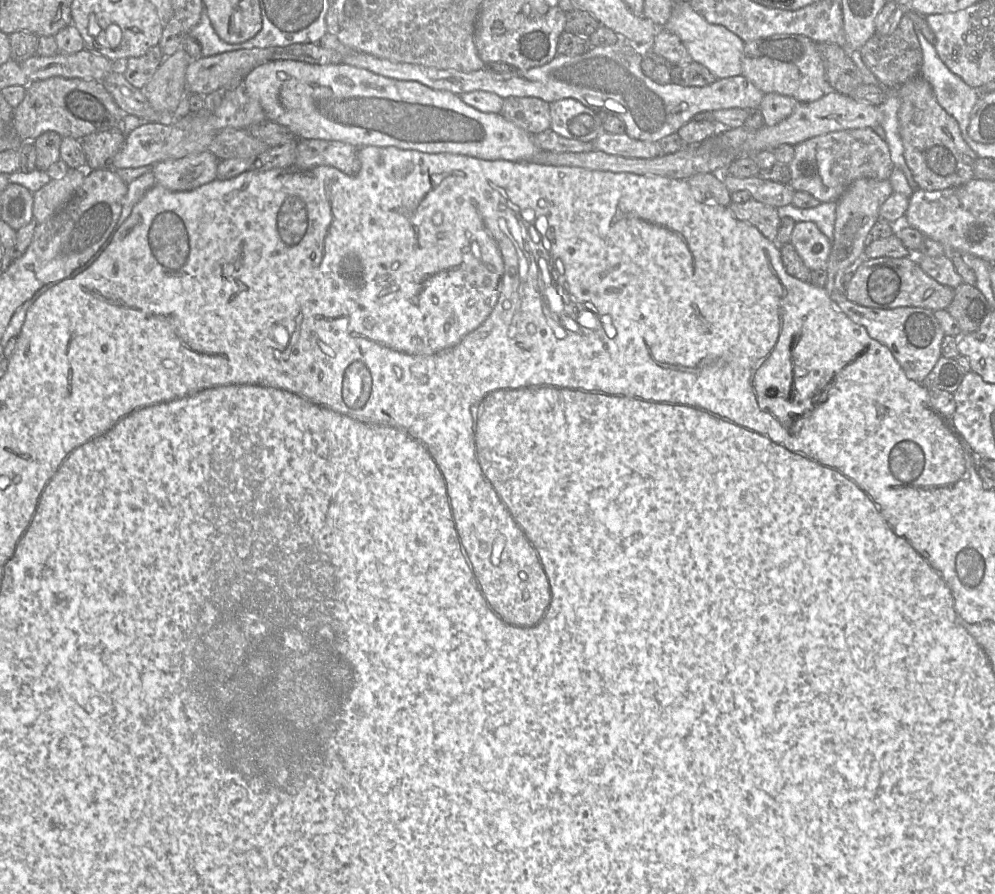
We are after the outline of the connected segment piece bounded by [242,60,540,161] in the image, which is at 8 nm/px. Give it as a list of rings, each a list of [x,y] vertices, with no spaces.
[[[272,60],[251,70],[243,79],[242,86],[249,96],[259,101],[267,120],[281,124],[292,131],[299,140],[317,138],[341,141],[357,148],[365,146],[394,146],[404,150],[417,150],[425,153],[451,153],[472,156],[484,160],[532,161],[540,150],[534,143],[533,136],[512,122],[506,120],[500,113],[483,113],[464,103],[460,96],[444,90],[431,89],[417,81],[396,80],[377,75],[366,69],[346,64],[317,65],[294,60]]]

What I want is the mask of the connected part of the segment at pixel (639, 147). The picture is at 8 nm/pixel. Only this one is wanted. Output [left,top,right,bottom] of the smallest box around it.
[592,131,662,159]

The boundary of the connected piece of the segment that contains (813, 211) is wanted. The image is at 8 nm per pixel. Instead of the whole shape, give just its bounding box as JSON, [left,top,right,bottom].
[777,202,837,242]

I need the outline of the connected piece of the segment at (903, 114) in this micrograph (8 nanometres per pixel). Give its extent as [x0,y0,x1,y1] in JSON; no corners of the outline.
[896,76,978,190]

